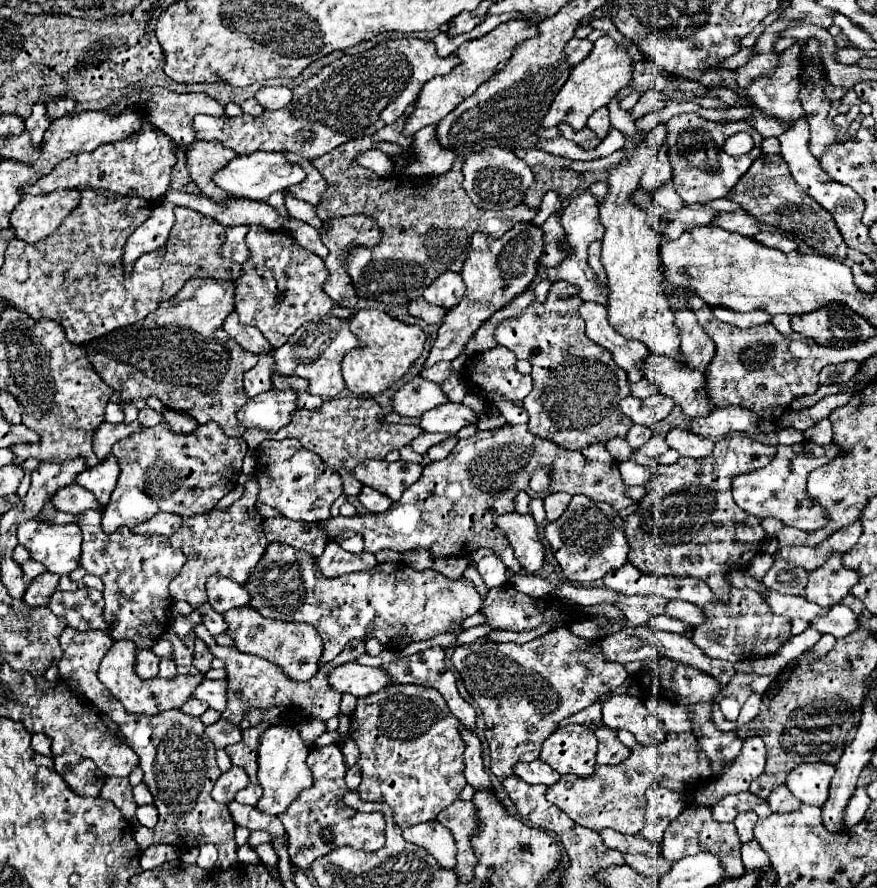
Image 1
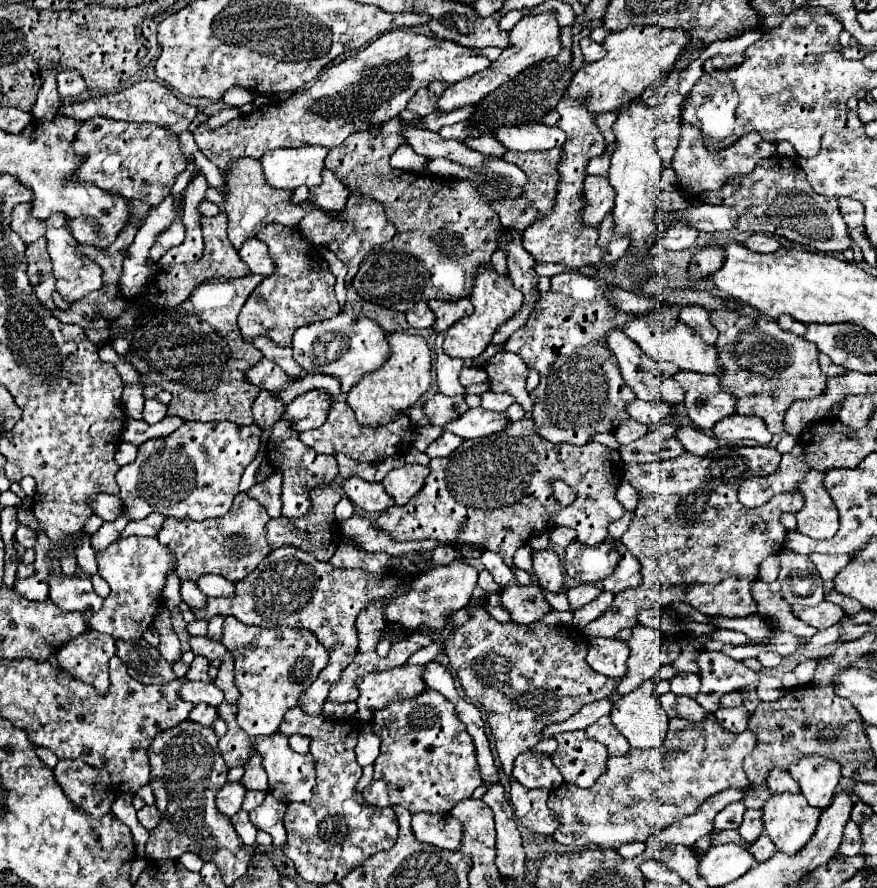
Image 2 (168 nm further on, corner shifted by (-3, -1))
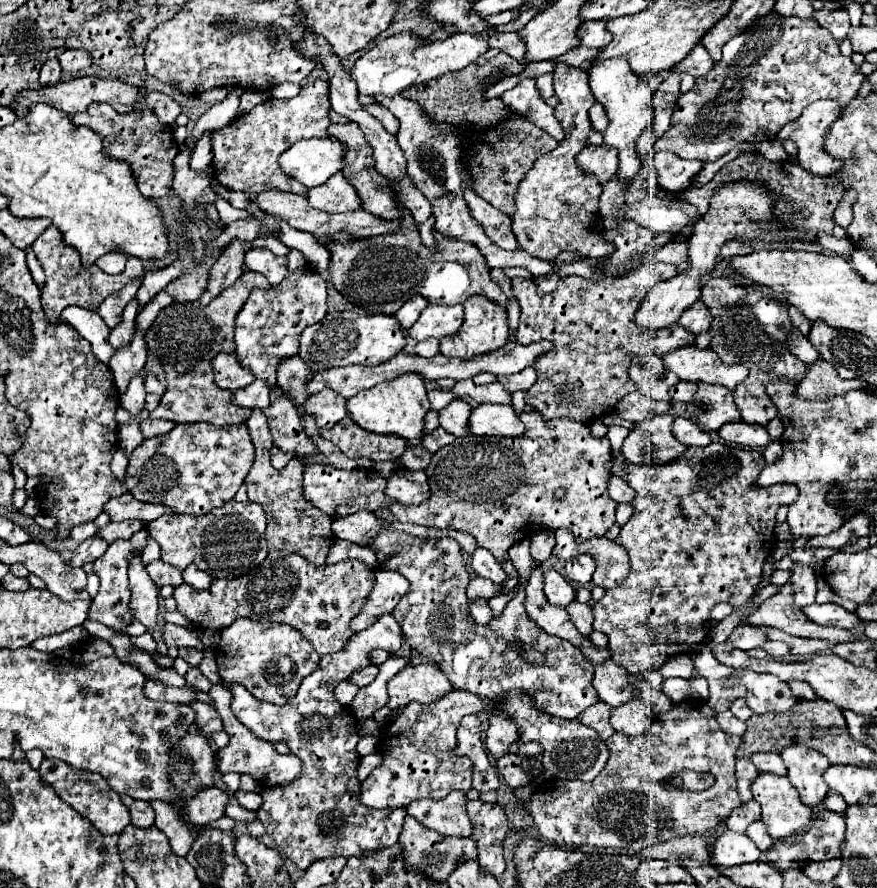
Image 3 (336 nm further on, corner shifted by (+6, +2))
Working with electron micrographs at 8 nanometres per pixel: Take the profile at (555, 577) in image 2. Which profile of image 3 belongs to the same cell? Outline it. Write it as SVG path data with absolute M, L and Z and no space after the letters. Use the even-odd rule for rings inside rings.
M547 568L543 572L543 578L545 578L543 580L545 582L545 596L551 604L567 606L569 602L575 600L575 590L559 572L555 572L555 568Z

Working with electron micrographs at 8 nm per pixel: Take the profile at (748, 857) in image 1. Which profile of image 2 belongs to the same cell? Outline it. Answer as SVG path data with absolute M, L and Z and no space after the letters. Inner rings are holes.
M760 835L760 837L750 845L750 853L756 855L756 861L758 861L758 863L762 863L762 861L770 859L770 857L776 853L776 847L774 847L774 843L770 841L768 835Z

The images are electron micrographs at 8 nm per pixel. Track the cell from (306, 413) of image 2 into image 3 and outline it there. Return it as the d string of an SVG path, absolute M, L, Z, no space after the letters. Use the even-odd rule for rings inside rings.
M321 390L307 398L307 402L303 404L303 412L313 416L319 428L331 428L335 426L335 422L347 416L345 398L331 390Z

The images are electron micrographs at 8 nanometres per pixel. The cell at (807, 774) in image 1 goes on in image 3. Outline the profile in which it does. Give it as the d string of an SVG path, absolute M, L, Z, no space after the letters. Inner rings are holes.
M801 744L785 748L781 752L781 758L789 770L787 778L797 788L801 802L809 808L819 806L829 792L823 780L825 770L831 766L829 760L821 752Z

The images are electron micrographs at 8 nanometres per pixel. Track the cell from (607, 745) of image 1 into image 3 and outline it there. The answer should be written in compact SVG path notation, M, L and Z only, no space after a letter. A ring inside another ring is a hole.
M597 702L597 704L593 704L591 708L587 708L587 712L581 714L581 722L583 722L585 726L591 726L593 730L597 730L597 734L599 734L603 740L607 740L607 738L615 732L613 726L609 724L609 710L611 710L609 704Z

